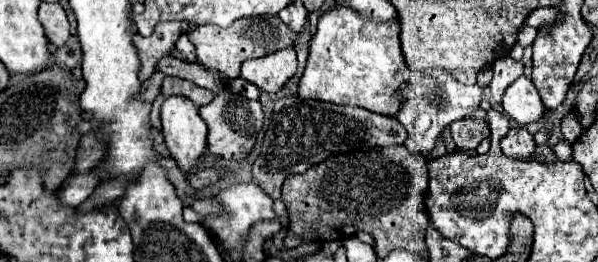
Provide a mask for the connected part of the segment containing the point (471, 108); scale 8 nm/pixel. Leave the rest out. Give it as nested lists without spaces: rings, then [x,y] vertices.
[[[425,69],[421,71],[421,81],[419,83],[405,83],[399,89],[399,99],[401,107],[393,115],[409,133],[405,147],[411,153],[417,153],[419,157],[425,157],[427,163],[431,161],[431,151],[435,149],[437,139],[441,137],[443,129],[451,125],[457,119],[467,119],[473,117],[475,111],[481,105],[481,93],[483,89],[475,85],[461,85],[451,73],[445,73],[443,69]]]

